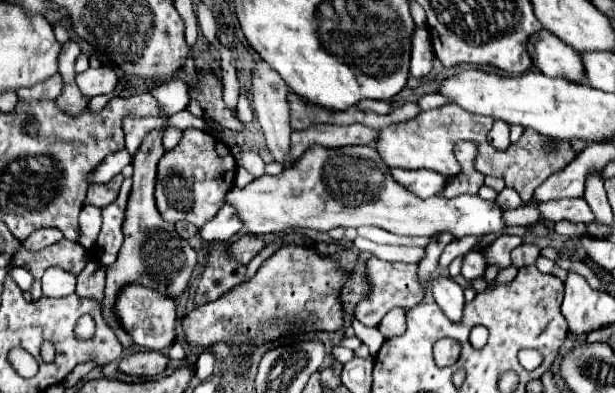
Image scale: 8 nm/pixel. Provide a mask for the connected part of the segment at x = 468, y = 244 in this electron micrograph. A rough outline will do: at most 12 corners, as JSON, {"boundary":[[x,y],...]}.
{"boundary":[[482,237],[454,239],[444,247],[438,265],[448,267],[456,257],[476,249]]}

